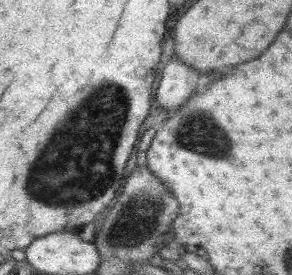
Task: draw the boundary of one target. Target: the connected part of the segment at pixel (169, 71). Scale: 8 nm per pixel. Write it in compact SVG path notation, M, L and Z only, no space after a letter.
M173 57L161 73L161 81L155 95L157 107L166 111L179 108L189 95L193 95L197 79L199 79L197 69Z

